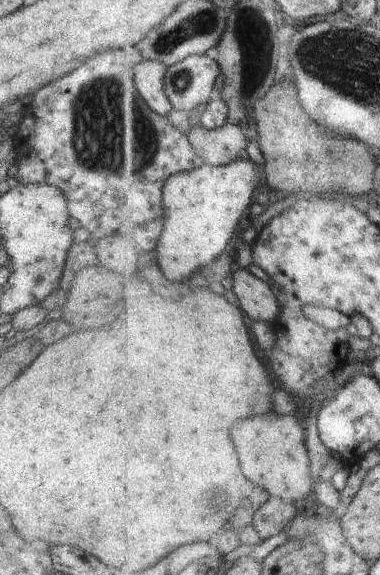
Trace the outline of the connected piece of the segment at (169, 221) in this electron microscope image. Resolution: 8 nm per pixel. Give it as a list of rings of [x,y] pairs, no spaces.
[[[249,156],[241,157],[241,160],[234,160],[233,164],[227,165],[203,165],[192,171],[185,171],[173,175],[164,188],[166,228],[165,236],[161,238],[161,266],[171,280],[183,280],[189,278],[195,270],[201,266],[211,264],[215,258],[219,258],[231,244],[233,236],[239,227],[239,222],[245,222],[245,212],[249,212],[257,186],[263,180],[261,170]]]

